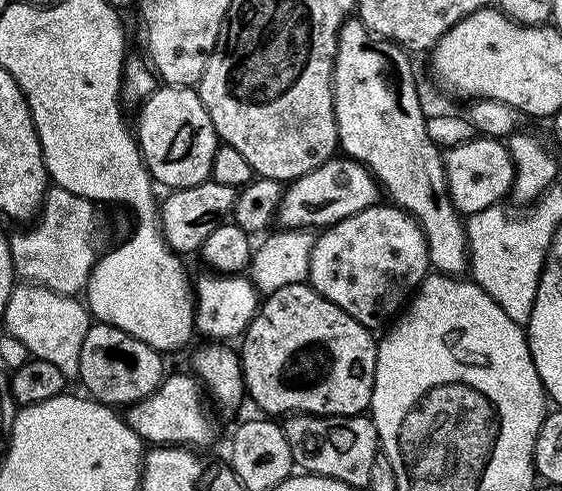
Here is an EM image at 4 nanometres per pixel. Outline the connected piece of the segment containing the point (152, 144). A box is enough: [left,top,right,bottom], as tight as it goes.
[138,85,221,191]

